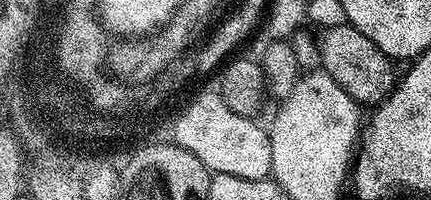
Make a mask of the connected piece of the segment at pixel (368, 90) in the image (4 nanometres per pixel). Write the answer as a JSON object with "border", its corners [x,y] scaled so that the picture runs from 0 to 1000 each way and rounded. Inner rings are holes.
{"border":[[[817,120],[756,135],[740,190],[740,255],[749,305],[747,345],[828,515],[879,520],[898,490],[921,425],[921,365],[916,370],[914,340],[907,335],[914,330],[910,295],[898,290],[893,260],[884,260],[884,240],[875,240],[875,220],[865,220],[865,200],[856,200],[856,180],[847,180],[842,150],[831,150]]]}

